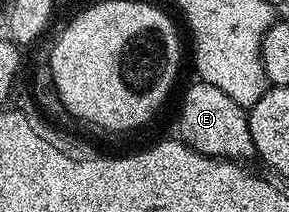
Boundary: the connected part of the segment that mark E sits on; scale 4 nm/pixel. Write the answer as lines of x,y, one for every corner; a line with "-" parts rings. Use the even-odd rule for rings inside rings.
204,82
196,83
186,90
181,100
181,113
177,116
180,139
202,156
215,156
234,162
245,158
241,156
252,157
254,150
246,109
231,102
223,90

